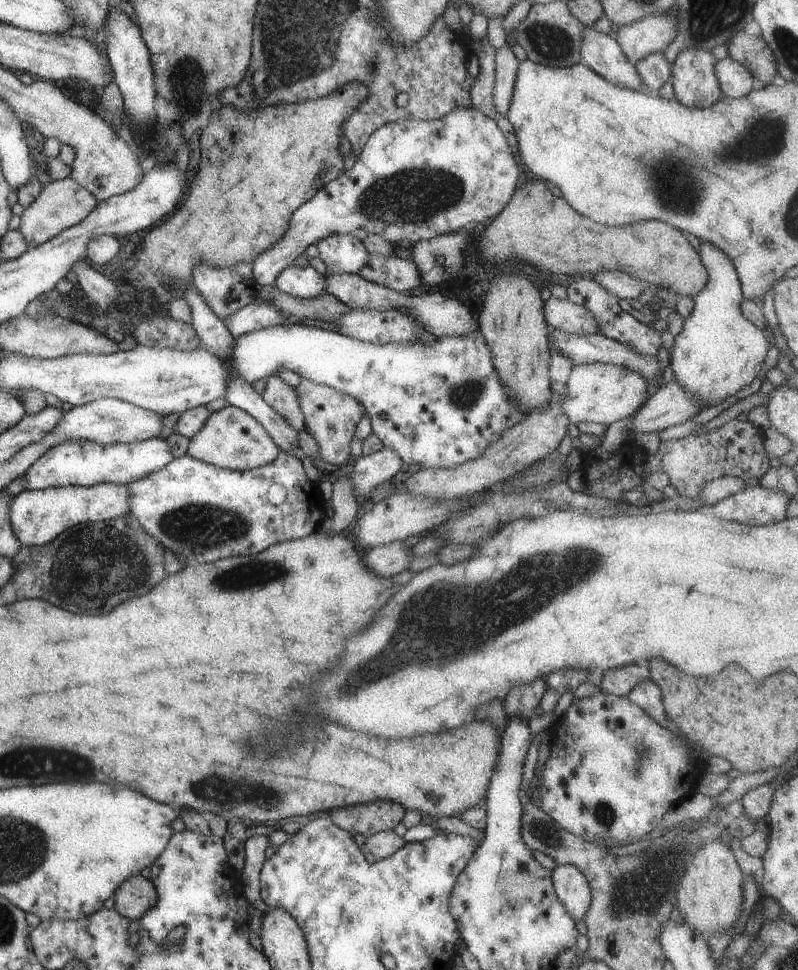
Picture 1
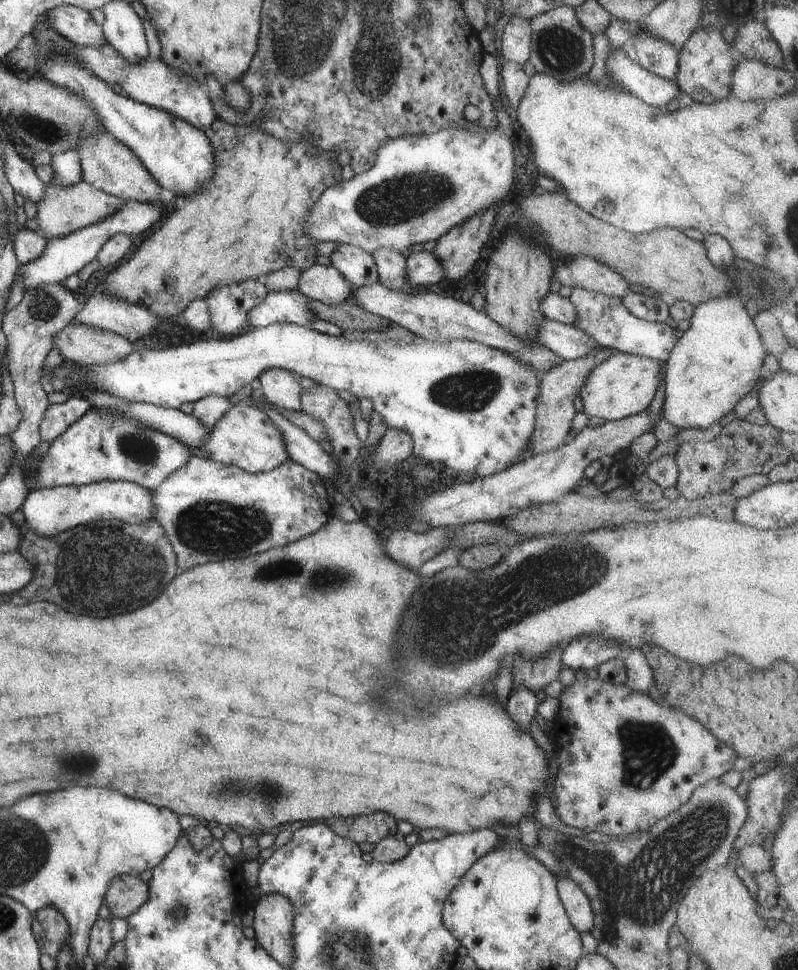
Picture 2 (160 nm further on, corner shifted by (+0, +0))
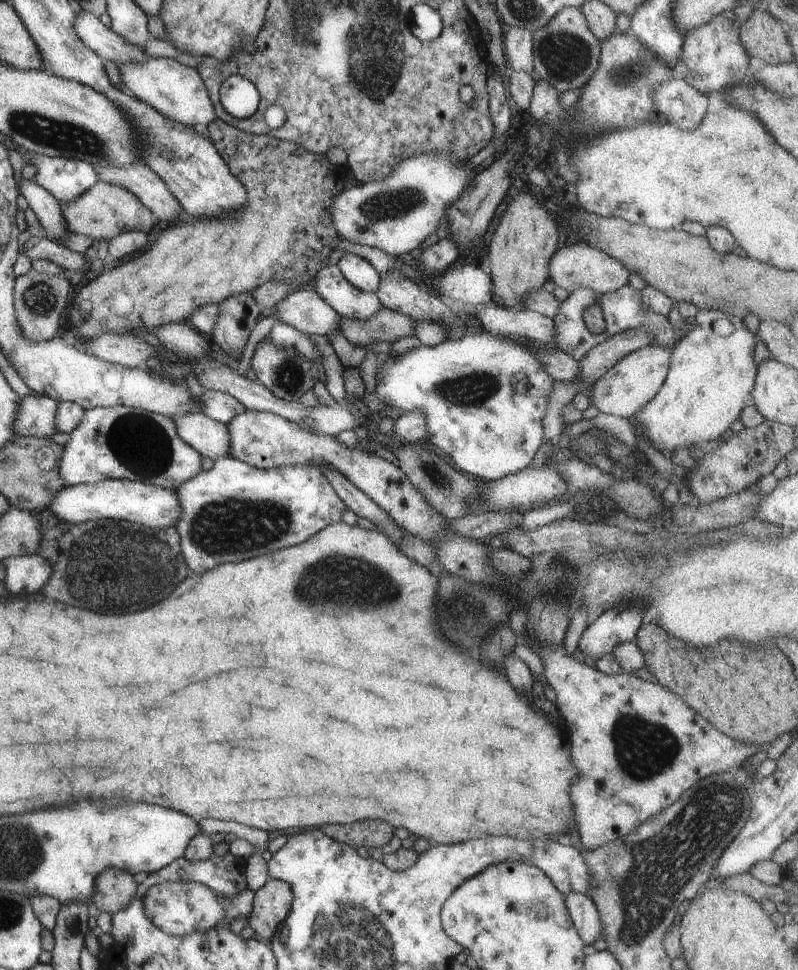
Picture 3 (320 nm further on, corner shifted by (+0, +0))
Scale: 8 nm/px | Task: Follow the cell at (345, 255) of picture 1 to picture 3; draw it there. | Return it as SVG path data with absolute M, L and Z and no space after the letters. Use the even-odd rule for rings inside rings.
M344 252L336 265L350 285L368 293L375 293L380 274L363 257Z

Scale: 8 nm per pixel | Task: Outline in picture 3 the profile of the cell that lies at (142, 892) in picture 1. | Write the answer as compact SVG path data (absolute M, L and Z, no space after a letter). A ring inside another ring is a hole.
M107 867L95 877L94 891L90 894L89 903L94 904L99 912L112 915L130 903L136 888L132 874Z

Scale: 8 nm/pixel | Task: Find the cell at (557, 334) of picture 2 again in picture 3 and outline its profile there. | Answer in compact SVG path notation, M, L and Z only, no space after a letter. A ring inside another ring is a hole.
M491 304L473 306L467 310L480 322L482 328L492 335L519 337L537 341L541 345L552 341L554 335L554 324L550 318L526 308L513 311Z

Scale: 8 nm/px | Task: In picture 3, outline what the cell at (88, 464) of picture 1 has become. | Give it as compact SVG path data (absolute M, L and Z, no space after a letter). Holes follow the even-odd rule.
M117 405L84 409L79 424L69 433L69 441L63 447L58 465L58 473L65 486L96 483L105 479L127 479L175 490L201 471L201 455L179 438L174 422L169 417L142 408Z

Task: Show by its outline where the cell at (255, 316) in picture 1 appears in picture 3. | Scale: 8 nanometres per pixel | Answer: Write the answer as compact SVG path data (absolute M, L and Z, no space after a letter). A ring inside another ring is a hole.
M313 289L295 290L274 306L280 323L288 324L304 335L327 337L339 332L340 316Z

